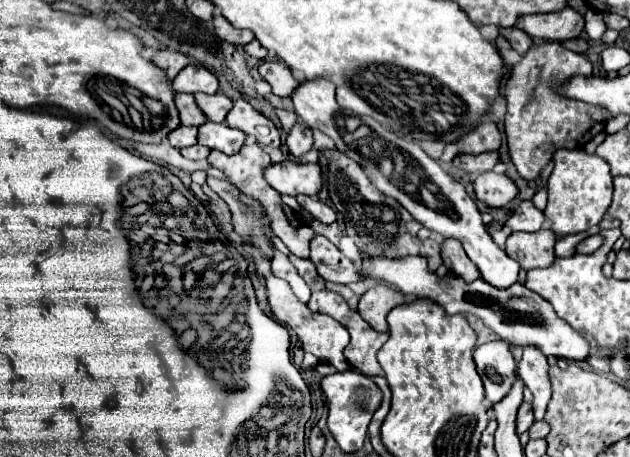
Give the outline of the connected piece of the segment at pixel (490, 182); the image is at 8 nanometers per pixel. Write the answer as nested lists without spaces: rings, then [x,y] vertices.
[[[484,172],[474,178],[474,192],[476,192],[476,198],[486,206],[500,208],[516,198],[518,188],[506,174]]]

